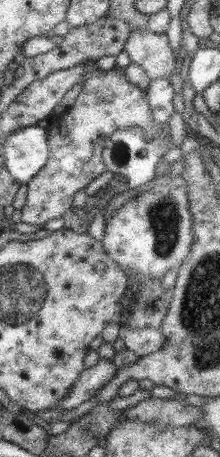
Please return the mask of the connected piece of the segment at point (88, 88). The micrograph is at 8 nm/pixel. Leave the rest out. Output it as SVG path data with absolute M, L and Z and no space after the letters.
M95 68L84 81L74 103L64 110L62 116L59 112L48 117L47 143L48 159L44 167L27 182L27 195L24 206L20 209L20 222L41 226L51 218L60 218L64 211L72 208L72 198L78 190L105 171L101 162L101 152L104 138L114 134L122 128L140 128L147 138L154 138L158 134L158 127L152 123L152 115L148 108L146 90L128 82L124 72L115 69L100 70Z

